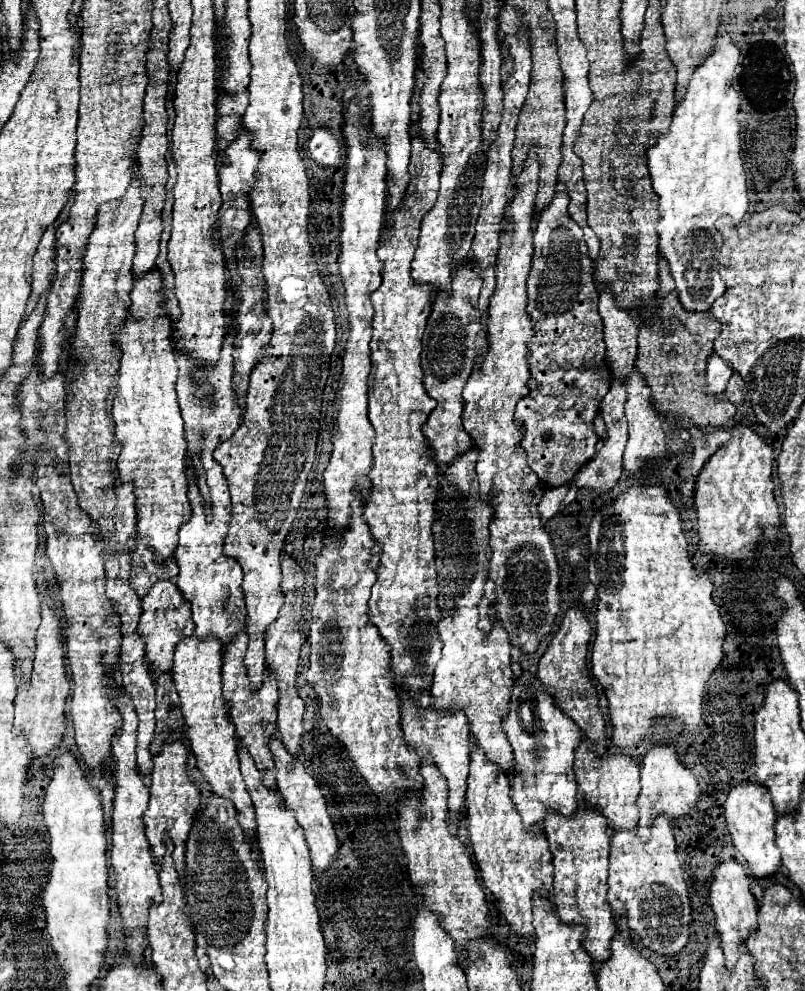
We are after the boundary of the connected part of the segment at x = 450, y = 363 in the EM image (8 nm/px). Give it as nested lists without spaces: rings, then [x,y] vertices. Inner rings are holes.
[[[463,265],[459,273],[455,273],[455,285],[451,289],[451,297],[433,303],[433,313],[427,321],[427,329],[423,335],[423,351],[421,351],[421,367],[425,373],[425,391],[431,399],[437,401],[437,407],[429,415],[429,421],[423,425],[423,435],[431,445],[437,463],[437,471],[443,473],[447,465],[453,463],[455,457],[463,455],[473,447],[471,437],[465,433],[461,423],[463,413],[463,397],[461,391],[475,367],[475,357],[485,349],[487,337],[483,333],[483,323],[477,309],[481,281],[471,265]]]

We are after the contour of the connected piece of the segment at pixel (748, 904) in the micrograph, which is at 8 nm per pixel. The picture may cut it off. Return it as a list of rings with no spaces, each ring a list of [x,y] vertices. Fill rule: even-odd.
[[[723,861],[715,867],[713,871],[713,883],[711,883],[711,891],[709,891],[709,899],[711,899],[711,907],[715,913],[715,927],[721,939],[721,949],[725,955],[725,967],[727,969],[735,969],[741,949],[739,945],[747,941],[747,937],[751,933],[757,931],[757,901],[749,889],[749,877],[743,865],[739,865],[737,861]]]

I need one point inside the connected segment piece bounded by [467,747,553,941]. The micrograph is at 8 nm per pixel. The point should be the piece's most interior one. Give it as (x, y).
(514, 864)

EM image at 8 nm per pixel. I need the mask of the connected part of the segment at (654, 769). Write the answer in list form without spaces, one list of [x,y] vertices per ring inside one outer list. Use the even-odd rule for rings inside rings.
[[[663,743],[663,745],[651,747],[649,753],[643,757],[643,765],[641,765],[641,793],[637,799],[637,805],[641,809],[639,827],[649,829],[659,815],[665,815],[671,819],[689,817],[699,795],[701,795],[701,789],[695,775],[677,759],[673,745]]]

